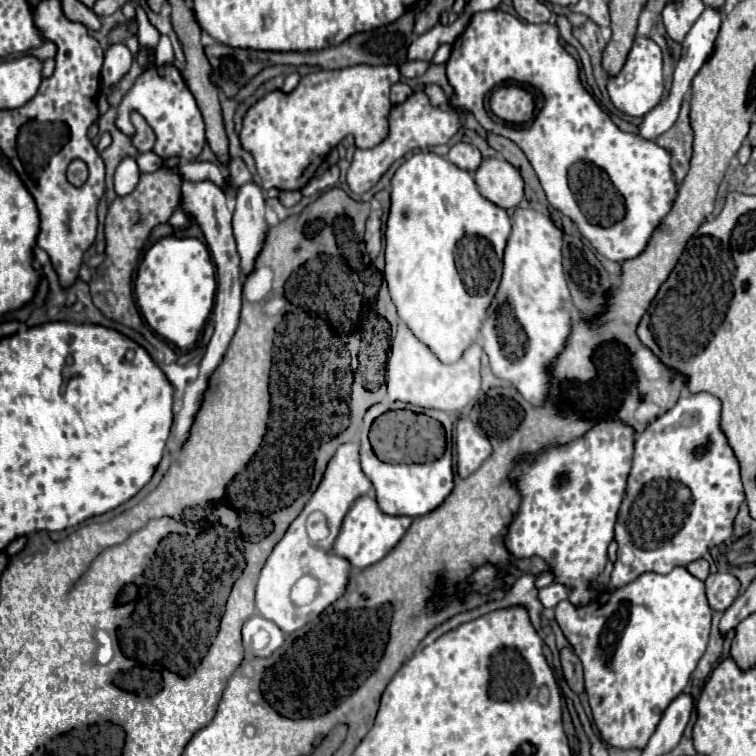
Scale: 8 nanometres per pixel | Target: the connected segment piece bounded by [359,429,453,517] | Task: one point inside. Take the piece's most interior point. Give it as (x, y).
(413, 490)

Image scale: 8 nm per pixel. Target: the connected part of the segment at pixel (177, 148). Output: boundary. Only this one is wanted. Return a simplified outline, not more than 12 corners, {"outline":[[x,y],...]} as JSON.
{"outline":[[145,69],[117,107],[135,135],[137,109],[159,157],[195,159],[205,123],[181,71]]}

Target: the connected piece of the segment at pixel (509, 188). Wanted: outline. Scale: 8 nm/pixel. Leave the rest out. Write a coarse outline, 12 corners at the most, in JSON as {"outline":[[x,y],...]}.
{"outline":[[503,157],[473,173],[479,193],[503,209],[523,199],[523,179]]}

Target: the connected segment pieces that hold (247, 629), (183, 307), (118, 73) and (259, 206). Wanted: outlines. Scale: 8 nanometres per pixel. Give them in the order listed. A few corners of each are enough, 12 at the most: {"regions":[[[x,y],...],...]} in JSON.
{"regions":[[[261,615],[247,619],[245,653],[269,657],[283,645],[283,631]],[[163,237],[137,271],[145,321],[177,349],[213,309],[203,241]],[[125,43],[105,51],[103,85],[113,87],[131,67]],[[257,183],[237,191],[233,235],[241,273],[255,267],[265,235]]]}

